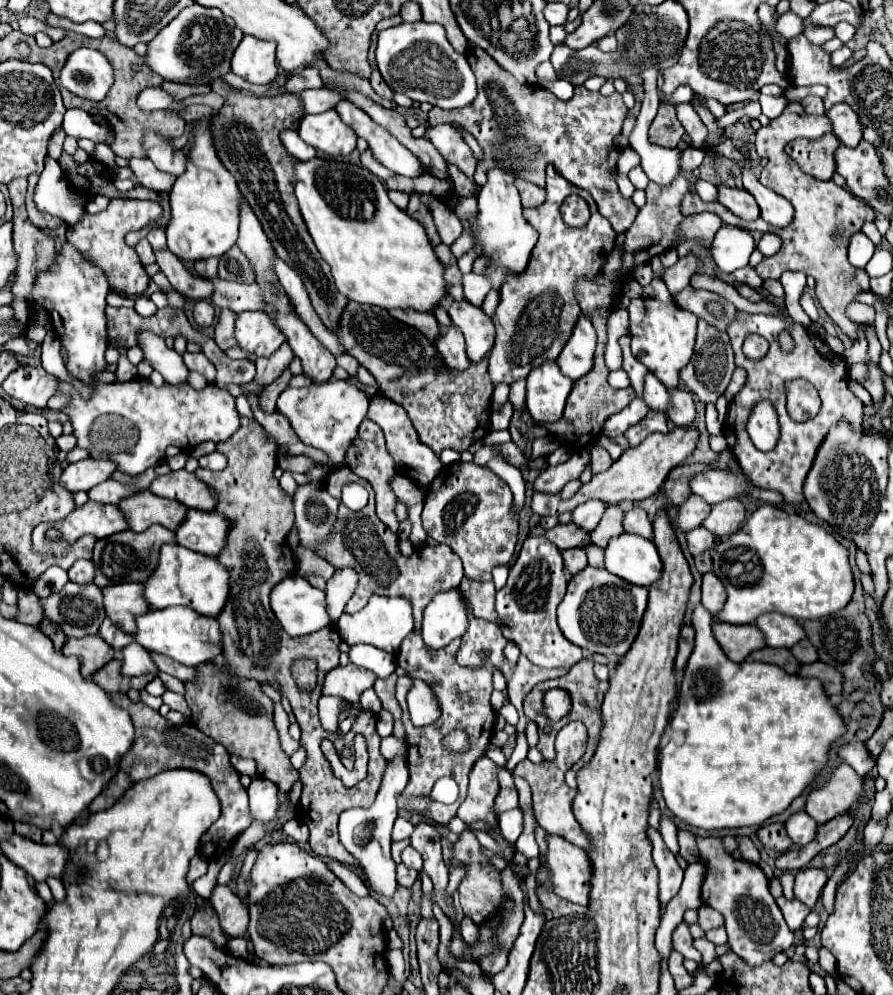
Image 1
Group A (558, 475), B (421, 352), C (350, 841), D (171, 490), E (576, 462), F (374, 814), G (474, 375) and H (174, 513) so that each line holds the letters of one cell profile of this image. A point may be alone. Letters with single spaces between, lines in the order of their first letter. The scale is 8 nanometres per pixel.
A E
B G
C F
D
H

